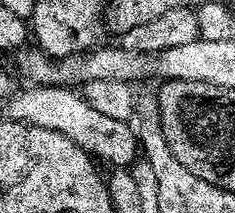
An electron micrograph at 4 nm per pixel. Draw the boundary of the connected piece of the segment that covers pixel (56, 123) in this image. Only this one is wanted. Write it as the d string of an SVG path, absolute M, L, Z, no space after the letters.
M29 85L24 90L33 93L33 117L29 117L28 126L63 133L71 142L88 151L90 156L96 157L102 164L113 163L109 165L117 169L128 168L138 158L139 139L134 128L132 131L129 123L103 117L103 113L91 109L88 101L78 92L77 95L73 92L76 90L65 85Z

